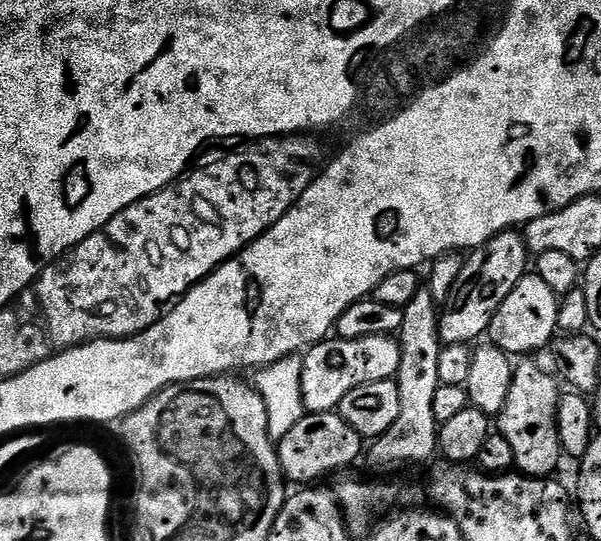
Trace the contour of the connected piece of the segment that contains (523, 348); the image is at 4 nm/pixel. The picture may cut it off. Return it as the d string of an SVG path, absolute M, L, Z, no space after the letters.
M534 272L526 273L506 300L494 312L494 320L490 320L490 328L486 335L487 341L502 352L510 356L532 356L535 350L549 345L558 334L558 312L560 311L560 298L550 292L550 288L542 281L542 276Z

